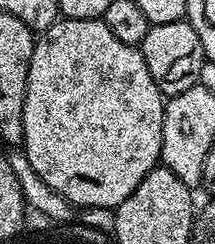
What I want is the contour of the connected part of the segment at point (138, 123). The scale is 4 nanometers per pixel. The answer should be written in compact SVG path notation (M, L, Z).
M62 18L48 26L36 39L33 58L29 61L29 78L25 90L25 110L23 111L23 143L21 148L27 154L27 160L37 175L59 196L63 196L72 206L80 209L87 207L109 207L116 209L149 173L160 163L161 138L163 137L163 91L153 82L149 66L145 66L142 51L134 44L120 42L113 35L113 30L101 20L64 20Z

